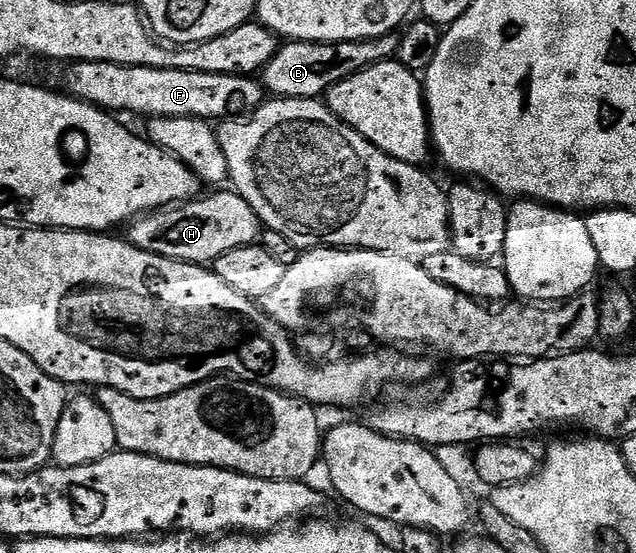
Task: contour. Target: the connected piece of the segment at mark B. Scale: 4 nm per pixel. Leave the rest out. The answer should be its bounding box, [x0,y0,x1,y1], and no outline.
[263,34,398,100]

